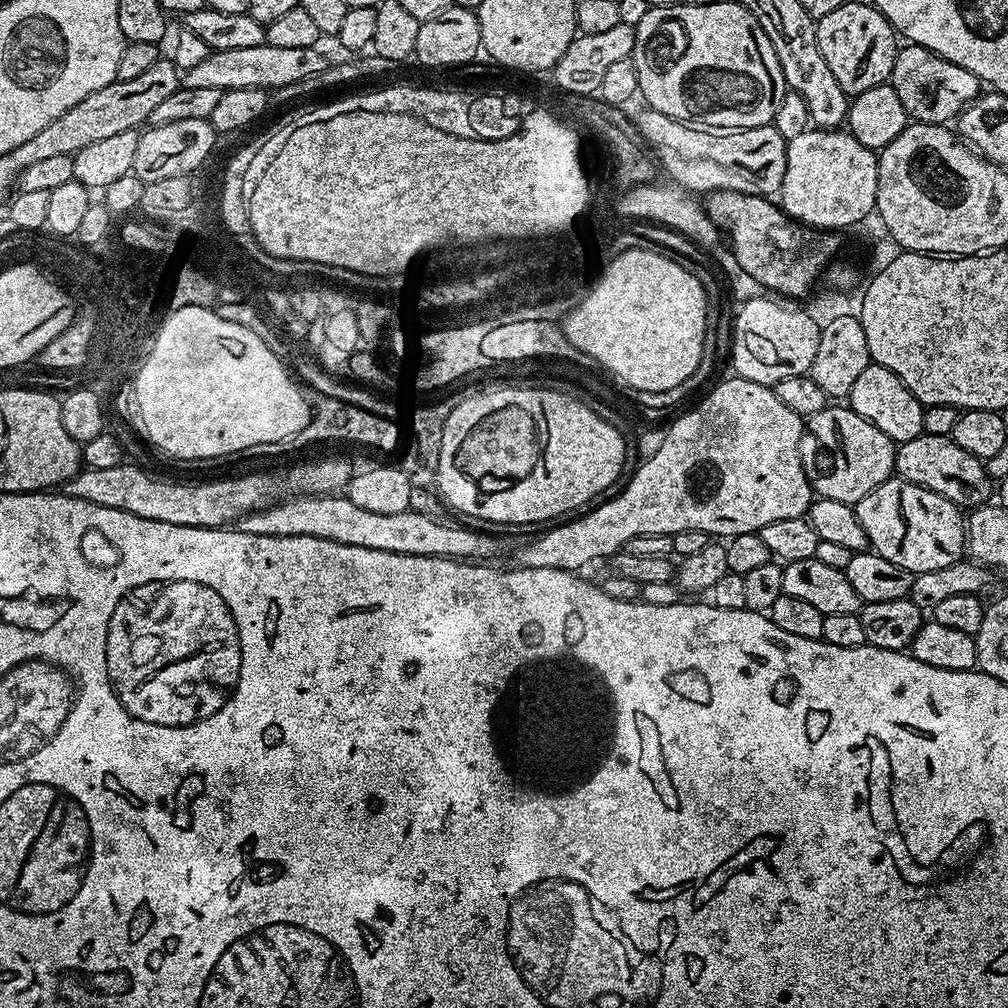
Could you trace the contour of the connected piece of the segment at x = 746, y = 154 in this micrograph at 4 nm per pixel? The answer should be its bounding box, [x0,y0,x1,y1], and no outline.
[634,107,788,198]

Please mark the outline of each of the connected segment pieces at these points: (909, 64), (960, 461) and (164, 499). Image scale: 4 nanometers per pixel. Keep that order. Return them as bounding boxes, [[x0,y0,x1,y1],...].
[[890,42,982,125],[895,434,994,510],[62,462,277,528]]

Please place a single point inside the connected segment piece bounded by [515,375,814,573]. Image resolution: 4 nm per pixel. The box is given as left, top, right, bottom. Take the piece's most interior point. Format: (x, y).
(730, 466)

